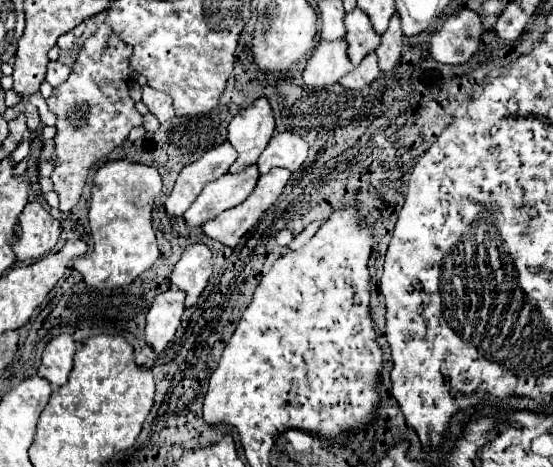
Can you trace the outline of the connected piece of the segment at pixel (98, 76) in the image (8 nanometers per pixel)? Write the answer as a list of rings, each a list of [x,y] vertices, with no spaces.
[[[99,25],[97,33],[89,37],[79,51],[69,79],[63,85],[55,87],[47,99],[49,109],[57,115],[55,143],[59,159],[51,179],[61,201],[59,211],[63,213],[71,211],[79,201],[93,165],[97,165],[115,147],[119,147],[133,127],[143,123],[143,115],[139,115],[133,99],[129,97],[131,53],[133,47],[119,41],[109,25]]]

